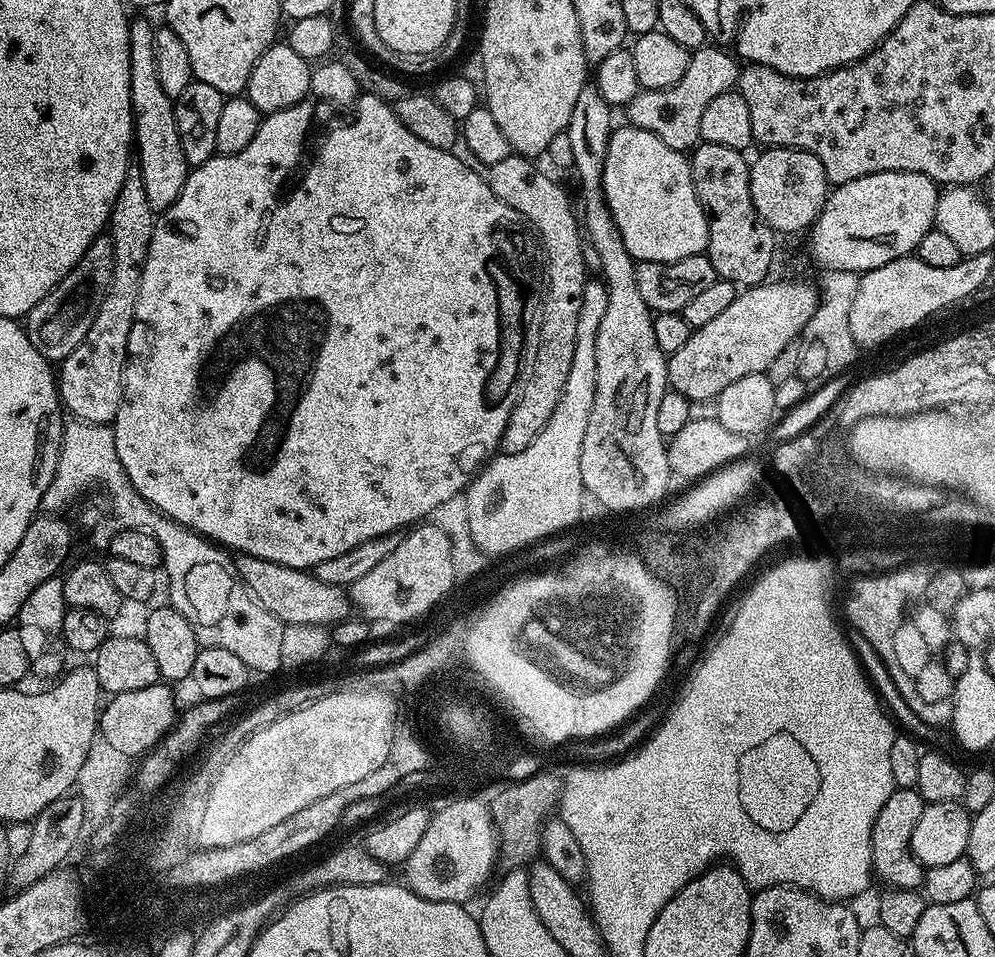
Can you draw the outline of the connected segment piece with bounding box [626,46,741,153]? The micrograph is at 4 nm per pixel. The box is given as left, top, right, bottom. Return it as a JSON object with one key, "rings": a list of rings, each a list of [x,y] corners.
{"rings":[[[705,46],[695,49],[692,52],[690,66],[686,70],[686,74],[682,74],[682,78],[678,78],[678,82],[674,82],[674,86],[666,86],[662,90],[646,88],[640,91],[626,106],[627,123],[633,128],[650,130],[650,134],[658,134],[658,138],[662,138],[662,142],[666,142],[666,146],[682,153],[687,153],[701,143],[702,113],[706,111],[706,106],[710,106],[710,102],[714,98],[718,98],[718,94],[733,91],[734,85],[740,79],[741,65],[738,63],[737,57],[731,51],[723,52],[725,50],[723,47],[713,47]]]}

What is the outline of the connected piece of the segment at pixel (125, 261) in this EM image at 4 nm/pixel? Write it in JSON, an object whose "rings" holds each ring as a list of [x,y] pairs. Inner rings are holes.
{"rings":[[[129,167],[110,217],[110,235],[114,242],[114,274],[106,290],[106,298],[102,298],[102,306],[98,306],[98,318],[94,318],[86,338],[78,342],[78,350],[74,350],[74,354],[70,354],[58,368],[60,402],[69,417],[85,420],[87,424],[107,425],[111,425],[116,419],[118,406],[124,397],[124,367],[128,364],[130,330],[136,321],[142,270],[156,221],[157,217],[146,198],[146,185],[142,182],[139,167]]]}

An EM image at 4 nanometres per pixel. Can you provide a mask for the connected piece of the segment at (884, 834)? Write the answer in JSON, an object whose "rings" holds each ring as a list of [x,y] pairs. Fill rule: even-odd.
{"rings":[[[896,788],[890,798],[886,798],[886,806],[882,806],[882,810],[878,810],[874,818],[870,834],[872,871],[888,888],[916,890],[923,885],[925,869],[912,855],[912,835],[914,826],[918,826],[918,818],[922,818],[925,803],[915,788]]]}

